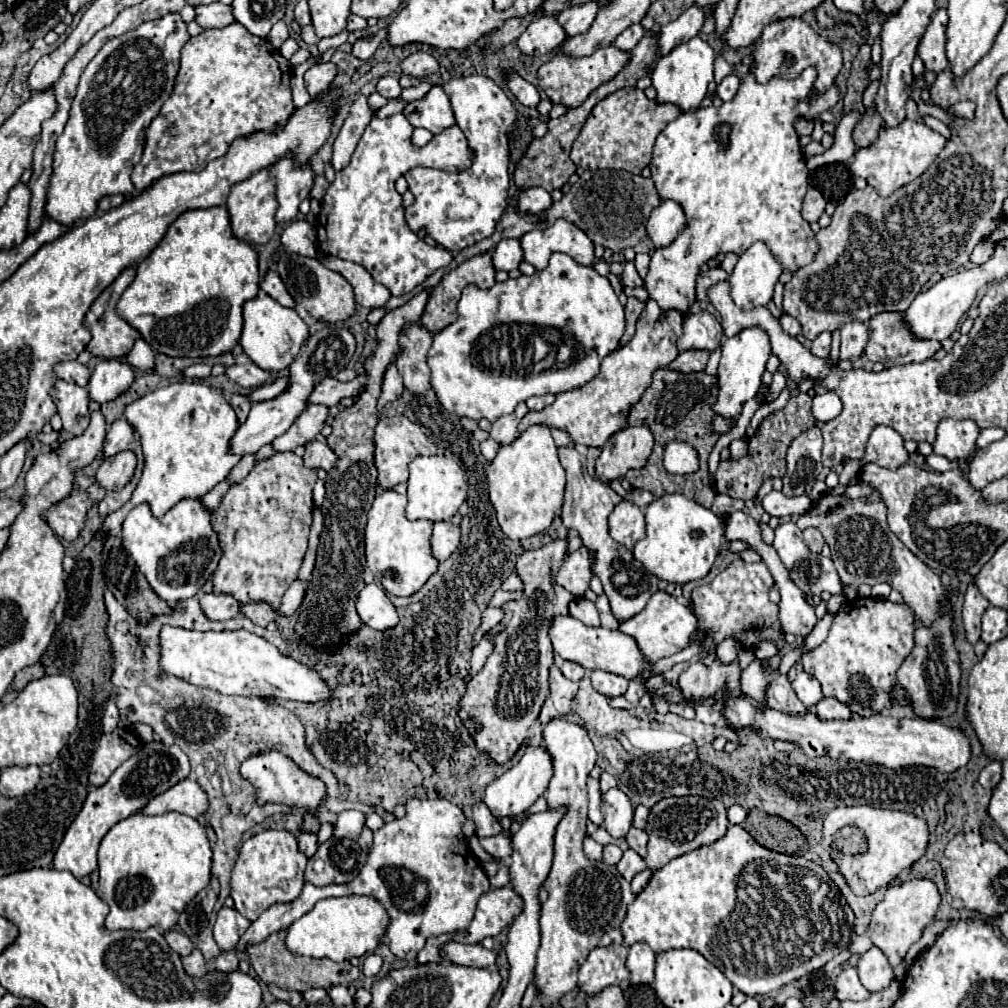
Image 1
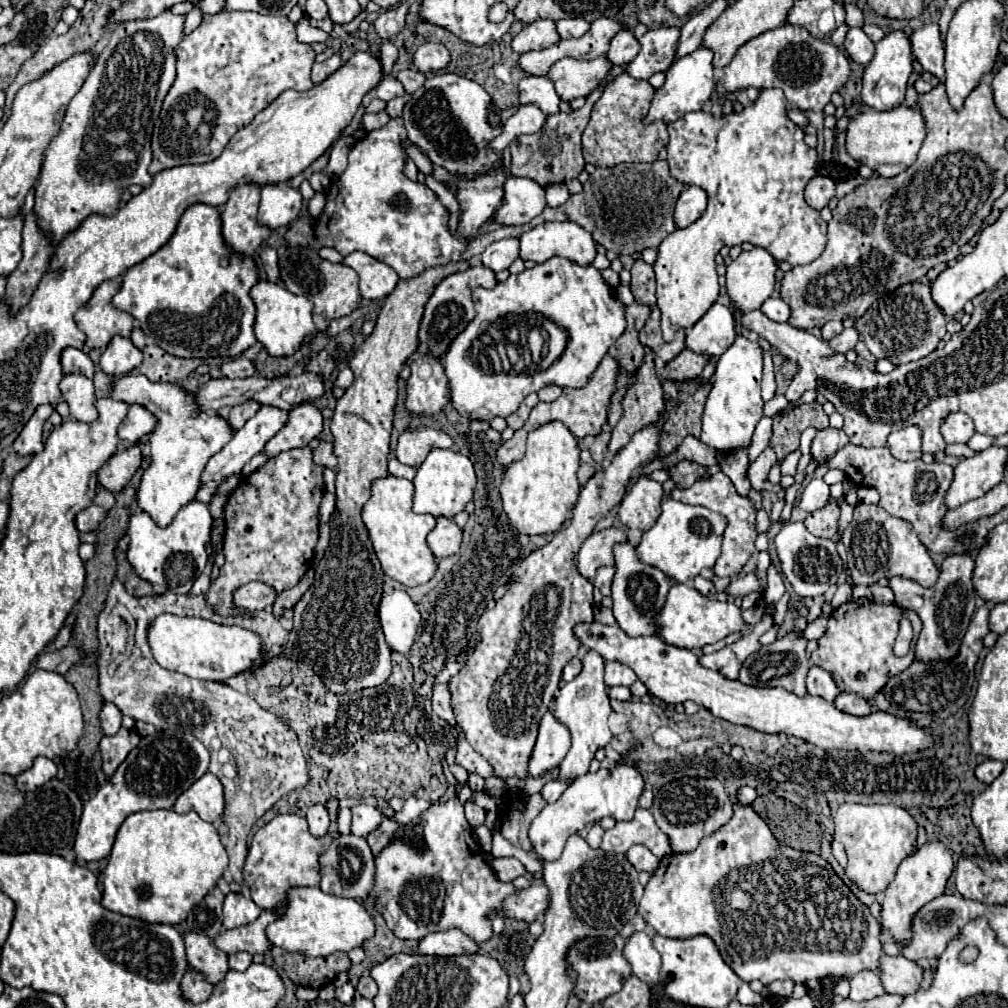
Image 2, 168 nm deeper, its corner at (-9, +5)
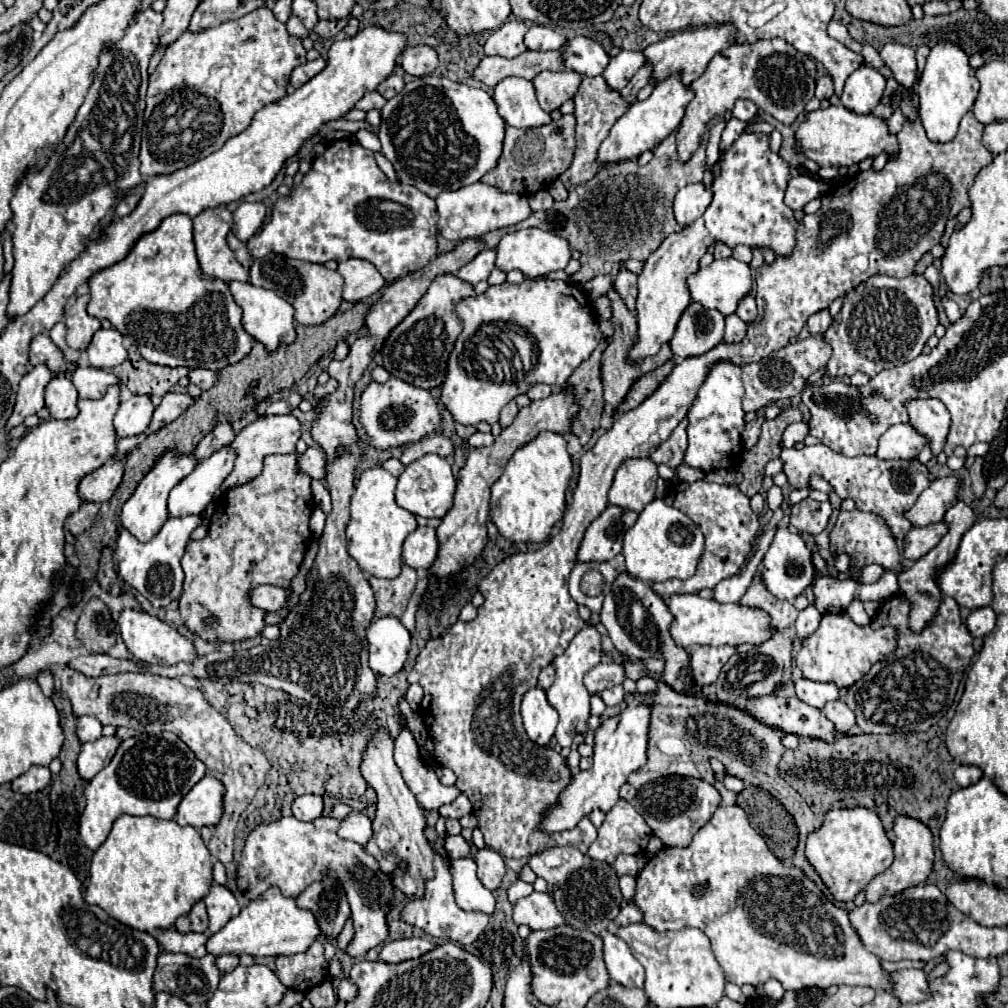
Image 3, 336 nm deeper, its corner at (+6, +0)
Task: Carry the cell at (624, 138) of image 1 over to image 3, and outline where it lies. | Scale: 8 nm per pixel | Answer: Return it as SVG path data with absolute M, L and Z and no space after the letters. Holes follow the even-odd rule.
M584 77L578 93L574 95L574 117L576 117L576 153L570 169L562 175L562 181L570 185L580 185L590 181L604 165L598 163L598 147L606 139L606 131L614 125L618 115L628 111L630 103L624 103L618 91L612 91L604 77Z

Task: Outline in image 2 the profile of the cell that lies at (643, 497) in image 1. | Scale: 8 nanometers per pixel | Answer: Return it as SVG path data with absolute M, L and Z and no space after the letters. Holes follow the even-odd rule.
M717 472L709 478L701 478L697 480L691 488L685 488L685 490L675 490L671 494L665 494L665 496L671 496L675 500L681 500L685 504L693 504L693 506L705 506L721 516L727 518L727 528L725 528L725 534L723 534L723 552L717 560L717 564L713 566L713 574L715 576L721 576L721 578L733 578L741 572L741 568L747 564L749 556L755 552L755 538L757 538L757 528L755 528L755 516L757 516L757 510L755 510L755 504L751 498L747 496L739 496L733 482L729 480L729 476L725 476L723 472Z

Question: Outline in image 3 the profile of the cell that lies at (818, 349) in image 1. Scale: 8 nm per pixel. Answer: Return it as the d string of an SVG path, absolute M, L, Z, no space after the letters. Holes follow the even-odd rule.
M826 309L820 311L820 313L816 313L816 315L812 315L812 317L808 319L810 335L824 335L824 331L828 331L830 323L832 323L832 317L830 317L830 313L828 313Z

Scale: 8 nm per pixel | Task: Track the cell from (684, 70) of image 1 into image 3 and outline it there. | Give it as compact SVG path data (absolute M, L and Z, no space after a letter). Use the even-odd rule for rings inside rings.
M676 71L676 73L668 75L666 79L654 83L652 95L644 101L636 101L614 123L614 127L610 129L610 135L602 141L602 145L598 149L598 161L600 163L618 163L618 161L630 159L634 155L640 155L646 149L654 149L654 145L658 141L662 141L668 133L672 133L680 125L684 111L686 111L690 101L692 101L692 89L682 83L680 71Z

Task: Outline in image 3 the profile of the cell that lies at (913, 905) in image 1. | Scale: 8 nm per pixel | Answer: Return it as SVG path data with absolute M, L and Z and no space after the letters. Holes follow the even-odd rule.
M896 817L894 819L894 863L868 883L866 901L878 903L884 895L898 895L900 891L906 891L908 887L922 885L930 877L932 867L934 867L934 847L932 847L930 829L918 819Z

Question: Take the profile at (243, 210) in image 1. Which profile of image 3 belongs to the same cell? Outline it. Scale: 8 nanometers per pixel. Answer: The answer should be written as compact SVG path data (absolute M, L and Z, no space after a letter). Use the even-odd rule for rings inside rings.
M226 207L204 209L194 217L194 243L198 249L200 269L226 283L248 281L248 271L236 261L228 247L228 233L232 231L232 213Z

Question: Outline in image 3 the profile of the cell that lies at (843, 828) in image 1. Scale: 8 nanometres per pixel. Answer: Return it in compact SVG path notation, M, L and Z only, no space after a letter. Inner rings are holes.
M854 807L832 809L826 813L822 827L808 835L806 857L820 873L830 893L838 901L850 903L876 875L884 873L892 865L894 853L880 817L864 807Z

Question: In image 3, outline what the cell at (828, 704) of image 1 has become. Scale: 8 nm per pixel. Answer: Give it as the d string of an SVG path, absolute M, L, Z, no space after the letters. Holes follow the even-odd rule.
M832 701L832 703L826 703L824 705L824 709L822 709L822 713L836 725L836 729L840 729L840 731L850 731L850 729L854 729L854 725L856 725L856 719L854 719L854 711L846 705L846 703L842 703L842 701Z

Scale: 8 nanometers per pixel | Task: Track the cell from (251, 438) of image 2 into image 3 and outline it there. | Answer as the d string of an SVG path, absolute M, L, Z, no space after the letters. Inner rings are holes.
M230 445L222 447L208 459L202 459L188 477L184 477L168 497L168 513L172 517L184 517L202 513L214 499L222 495L220 487L230 475L236 461L236 451Z

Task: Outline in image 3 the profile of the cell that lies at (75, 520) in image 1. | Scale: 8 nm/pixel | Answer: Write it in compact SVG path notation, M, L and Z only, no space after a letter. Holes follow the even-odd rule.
M86 501L76 513L72 513L72 515L66 519L66 529L68 529L72 535L80 535L84 529L88 529L88 527L94 525L94 519L96 519L98 509L100 509L98 503Z

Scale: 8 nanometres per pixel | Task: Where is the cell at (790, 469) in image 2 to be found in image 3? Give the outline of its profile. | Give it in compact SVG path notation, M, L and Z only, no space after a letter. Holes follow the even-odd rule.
M822 443L812 445L812 447L804 447L800 451L782 449L780 461L784 463L782 471L786 473L788 483L794 489L806 487L810 475L824 477L832 485L832 489L838 493L838 497L854 499L858 511L880 515L886 521L886 525L890 527L896 541L900 541L900 543L906 539L906 533L912 529L912 523L908 523L904 511L908 511L908 507L912 507L912 503L916 503L920 493L924 489L928 489L930 481L932 481L928 467L922 465L918 459L882 461L874 455L870 455L870 457L868 455L846 457L840 453L834 453L830 447L826 447Z

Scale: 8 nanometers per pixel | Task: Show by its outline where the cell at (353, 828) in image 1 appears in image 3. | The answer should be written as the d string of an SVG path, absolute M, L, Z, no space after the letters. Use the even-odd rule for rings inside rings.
M350 811L342 821L340 821L340 831L338 835L342 839L348 839L348 841L354 841L354 843L360 843L364 845L370 837L372 837L372 823L370 819L360 813L360 811Z

